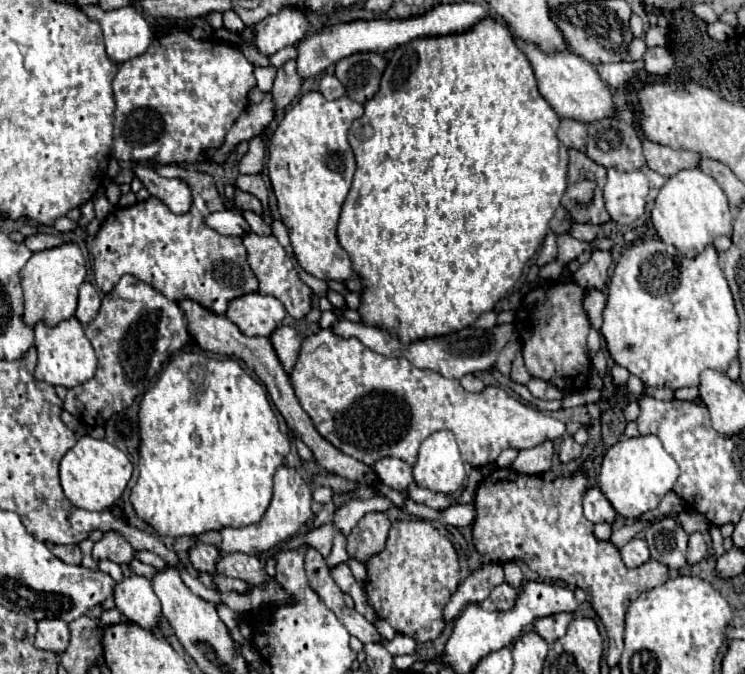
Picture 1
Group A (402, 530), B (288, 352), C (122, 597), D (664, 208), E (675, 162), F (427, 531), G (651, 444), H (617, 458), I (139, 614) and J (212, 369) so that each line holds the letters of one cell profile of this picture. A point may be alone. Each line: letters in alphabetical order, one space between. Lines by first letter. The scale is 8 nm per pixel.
A F
B
C I
D
E
G H
J

